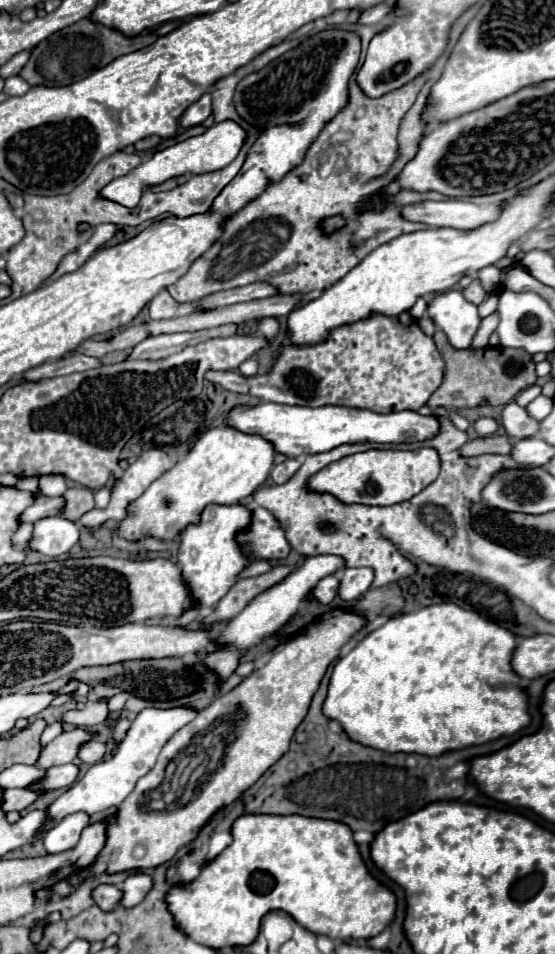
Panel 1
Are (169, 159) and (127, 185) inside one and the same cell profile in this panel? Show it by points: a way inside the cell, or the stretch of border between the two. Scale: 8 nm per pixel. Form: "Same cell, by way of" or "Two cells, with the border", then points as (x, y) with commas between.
Same cell, by way of (150, 168)

